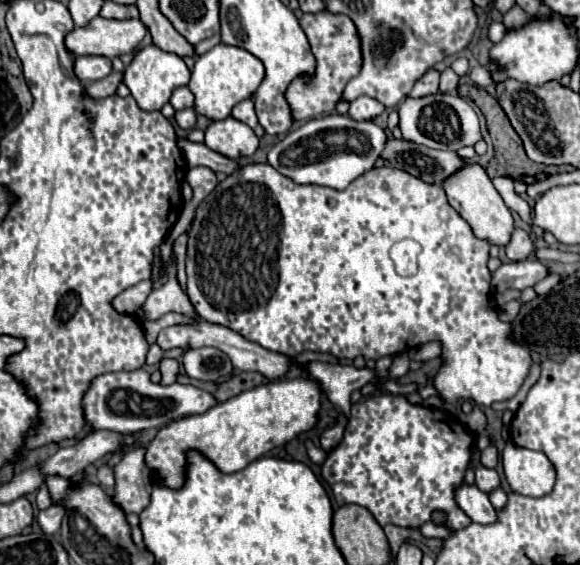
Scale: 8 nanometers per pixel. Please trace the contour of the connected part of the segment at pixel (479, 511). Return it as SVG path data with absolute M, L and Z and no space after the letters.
M461 483L455 489L455 503L459 505L459 509L465 511L465 515L481 525L489 525L491 521L495 521L497 513L491 505L491 501L487 501L487 493L479 491L475 485L467 485Z

